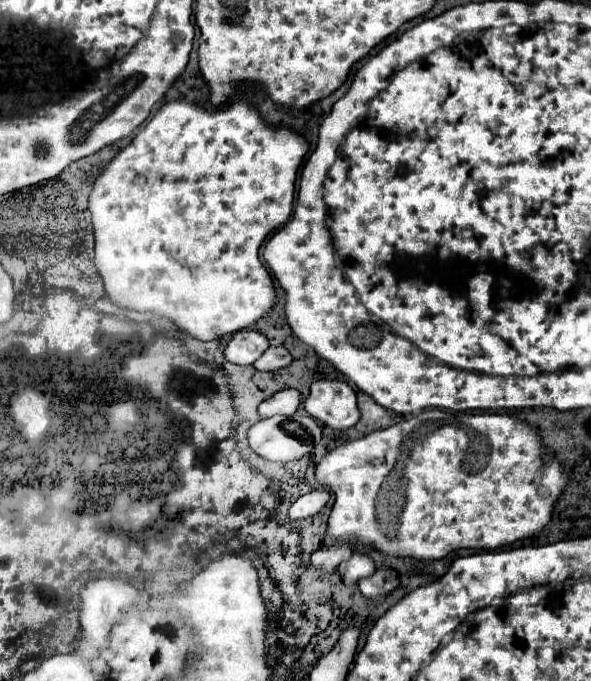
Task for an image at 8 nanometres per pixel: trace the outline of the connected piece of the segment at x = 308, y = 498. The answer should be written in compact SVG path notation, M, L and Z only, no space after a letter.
M311 491L303 497L299 497L289 507L289 519L307 519L323 511L323 507L329 501L329 491Z

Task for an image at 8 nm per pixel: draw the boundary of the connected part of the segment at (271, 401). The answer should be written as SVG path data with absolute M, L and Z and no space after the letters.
M283 389L265 399L259 405L261 417L273 417L273 415L293 415L301 403L301 393L297 389Z

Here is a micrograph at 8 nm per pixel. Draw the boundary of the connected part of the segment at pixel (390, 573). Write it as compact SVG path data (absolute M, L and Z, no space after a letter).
M381 567L375 571L375 575L359 581L359 591L373 599L373 597L381 597L381 595L387 595L391 593L393 589L399 587L399 575L393 571L393 569L387 569L387 567Z

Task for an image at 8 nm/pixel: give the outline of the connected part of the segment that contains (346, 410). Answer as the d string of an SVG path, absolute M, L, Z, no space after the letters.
M319 379L311 385L305 411L331 429L345 431L359 421L355 391L339 379Z

